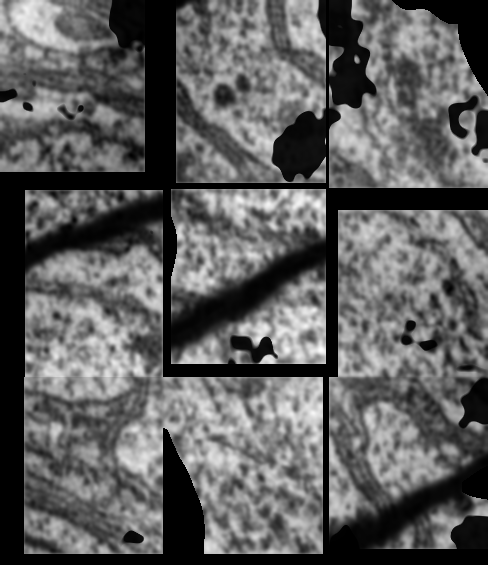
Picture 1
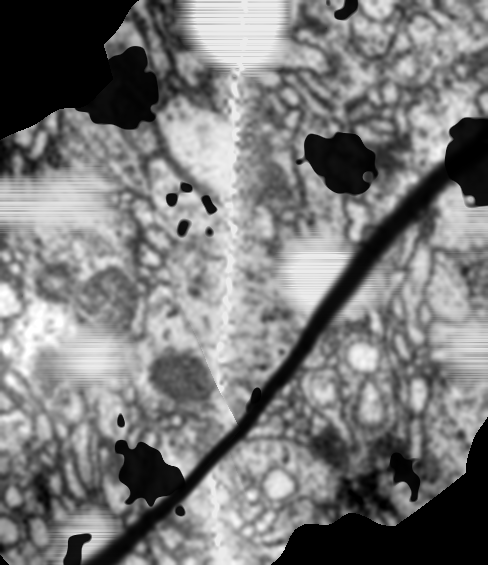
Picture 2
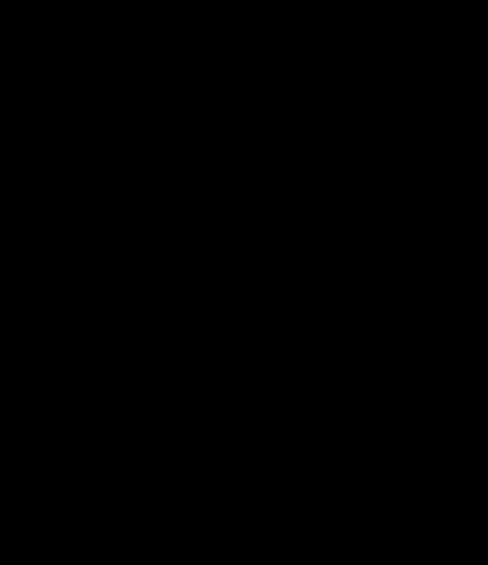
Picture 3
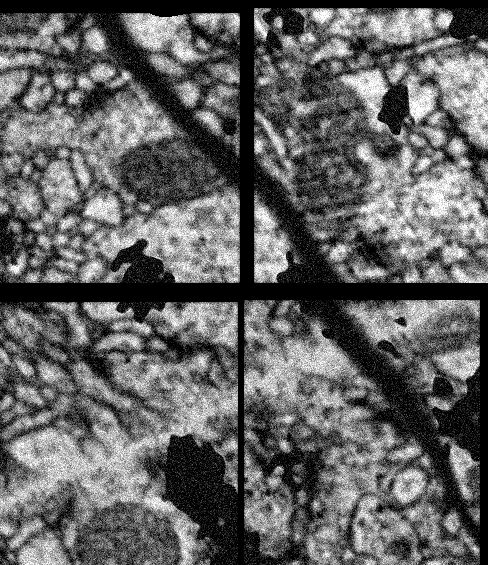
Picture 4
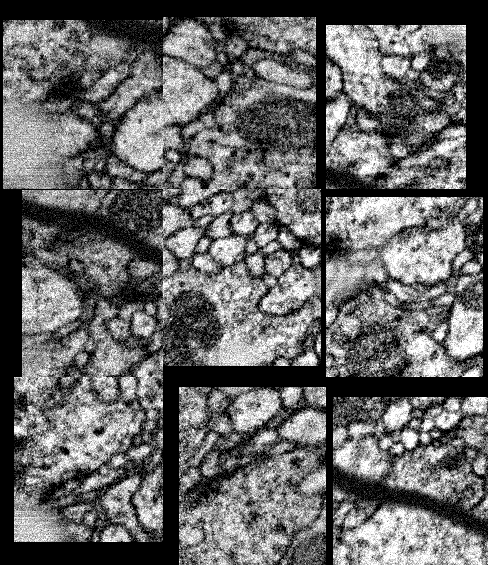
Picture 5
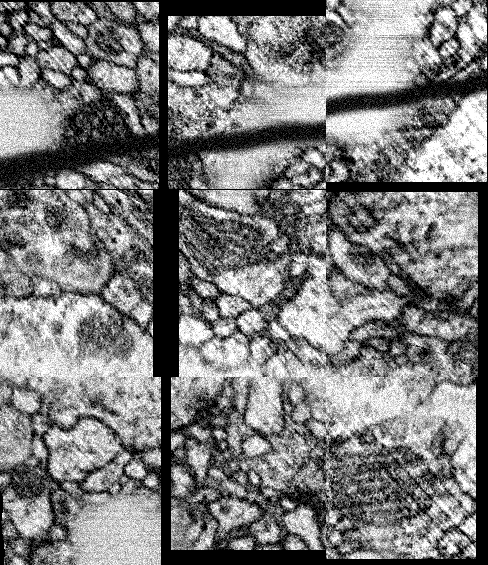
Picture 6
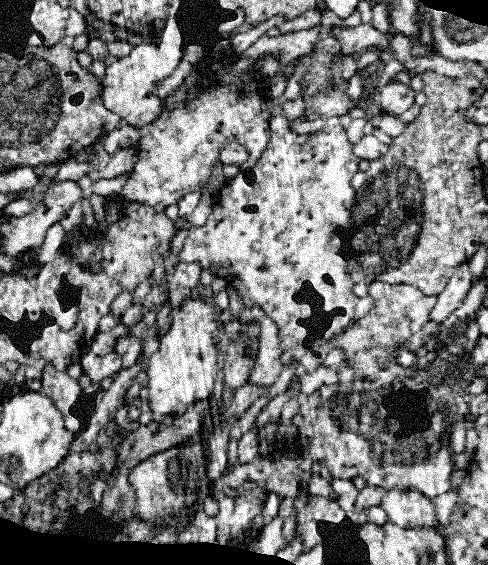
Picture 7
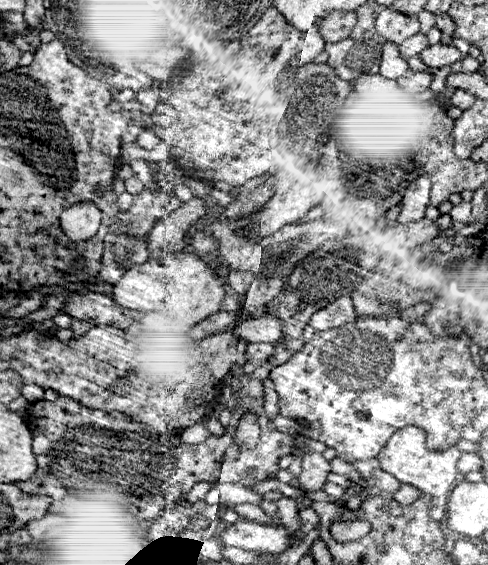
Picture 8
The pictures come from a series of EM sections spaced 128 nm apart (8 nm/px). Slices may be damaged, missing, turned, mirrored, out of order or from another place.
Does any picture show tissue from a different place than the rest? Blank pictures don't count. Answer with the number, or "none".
1

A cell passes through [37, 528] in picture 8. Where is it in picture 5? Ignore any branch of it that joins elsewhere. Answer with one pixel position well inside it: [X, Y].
[196, 167]

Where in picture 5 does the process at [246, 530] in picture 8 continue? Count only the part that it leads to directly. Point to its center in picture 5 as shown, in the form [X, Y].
[148, 501]

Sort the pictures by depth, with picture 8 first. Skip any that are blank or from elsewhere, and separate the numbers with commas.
8, 6, 5, 7, 4, 2

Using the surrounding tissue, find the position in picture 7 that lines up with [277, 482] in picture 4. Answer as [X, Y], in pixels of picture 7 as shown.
[40, 258]

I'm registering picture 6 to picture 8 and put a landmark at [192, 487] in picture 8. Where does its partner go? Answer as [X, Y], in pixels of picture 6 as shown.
[323, 496]

